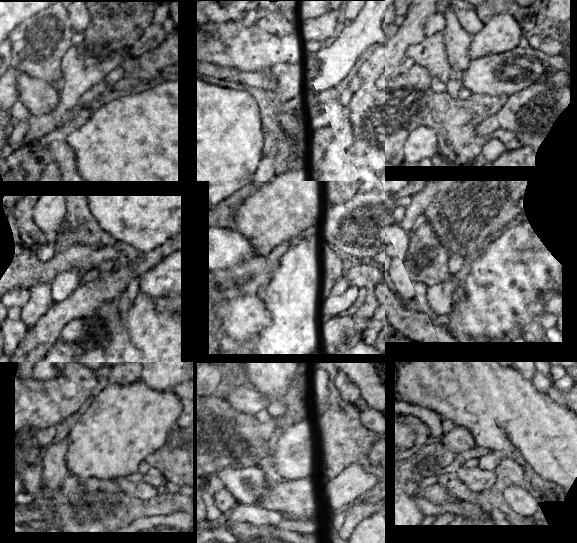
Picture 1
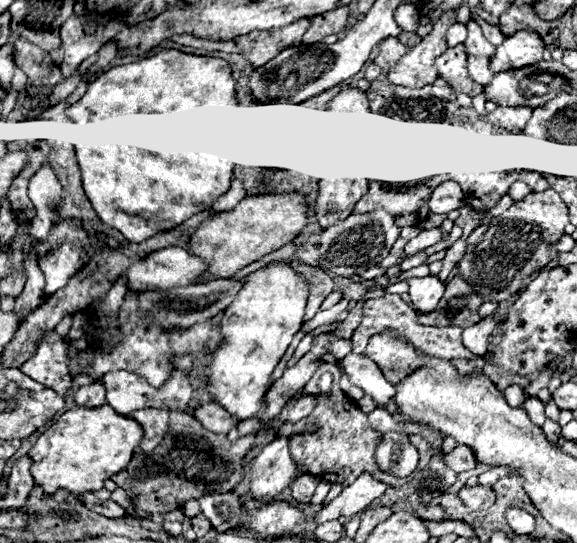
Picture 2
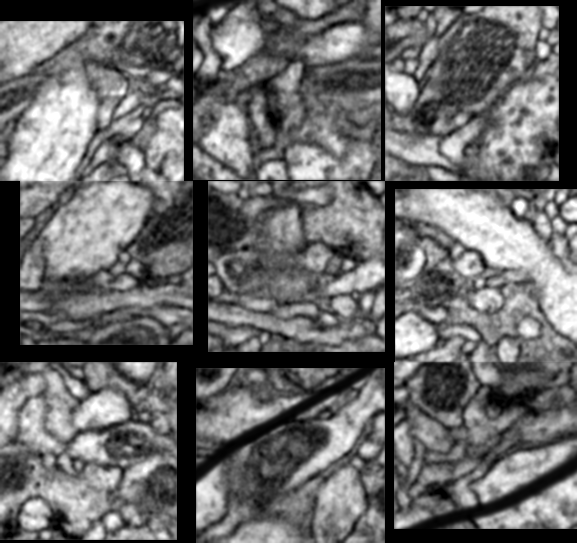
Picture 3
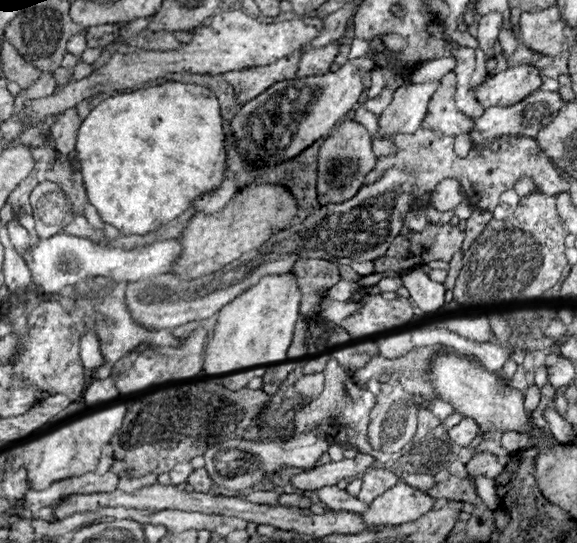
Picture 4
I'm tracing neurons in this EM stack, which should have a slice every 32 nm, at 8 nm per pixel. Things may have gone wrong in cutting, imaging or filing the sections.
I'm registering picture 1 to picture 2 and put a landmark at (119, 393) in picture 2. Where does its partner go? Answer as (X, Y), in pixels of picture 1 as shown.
(156, 369)

